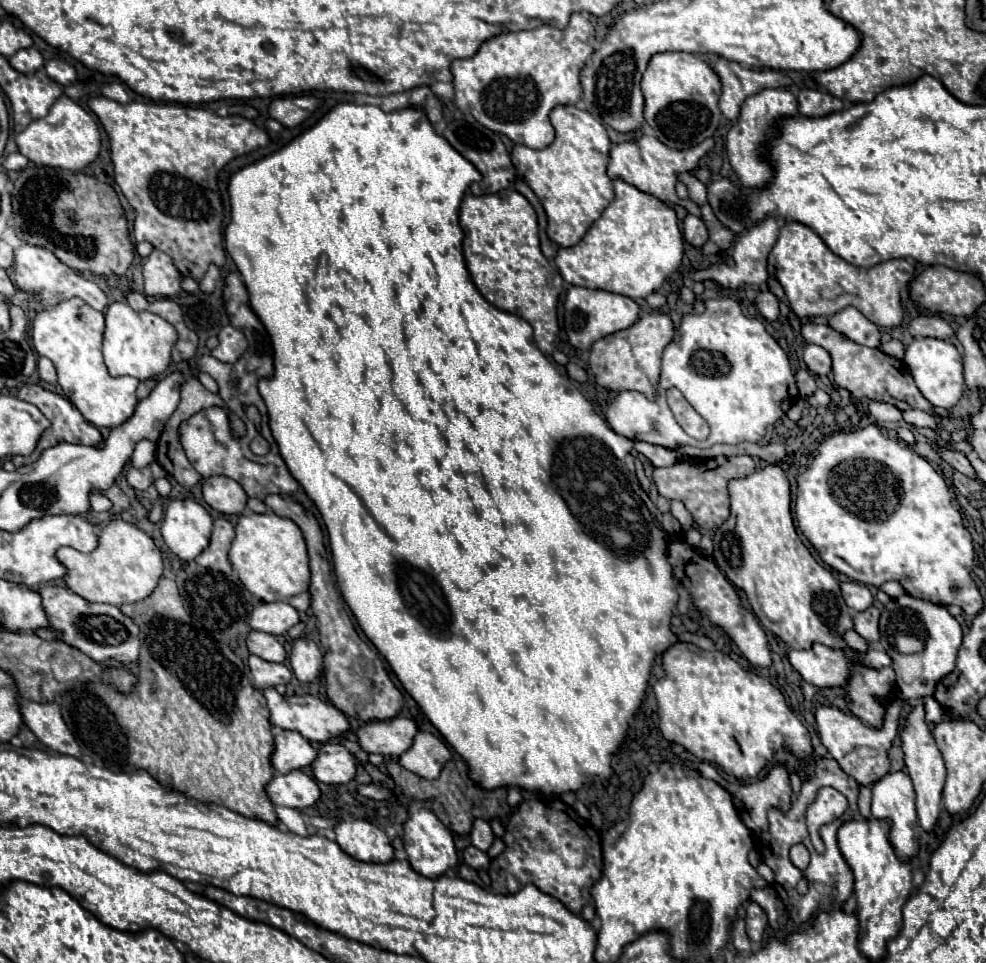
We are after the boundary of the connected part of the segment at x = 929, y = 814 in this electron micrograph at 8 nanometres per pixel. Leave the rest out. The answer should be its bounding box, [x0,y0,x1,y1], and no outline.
[901,704,945,832]

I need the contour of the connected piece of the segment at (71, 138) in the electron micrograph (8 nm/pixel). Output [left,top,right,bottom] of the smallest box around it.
[17,96,101,170]

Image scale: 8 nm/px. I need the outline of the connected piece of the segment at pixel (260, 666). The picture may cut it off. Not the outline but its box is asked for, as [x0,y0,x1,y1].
[249,656,293,690]

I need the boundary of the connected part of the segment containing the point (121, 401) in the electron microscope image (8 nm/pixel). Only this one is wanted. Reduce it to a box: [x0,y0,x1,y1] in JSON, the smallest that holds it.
[31,298,139,428]

